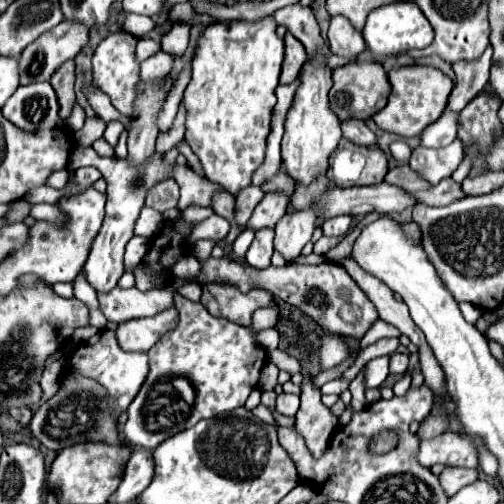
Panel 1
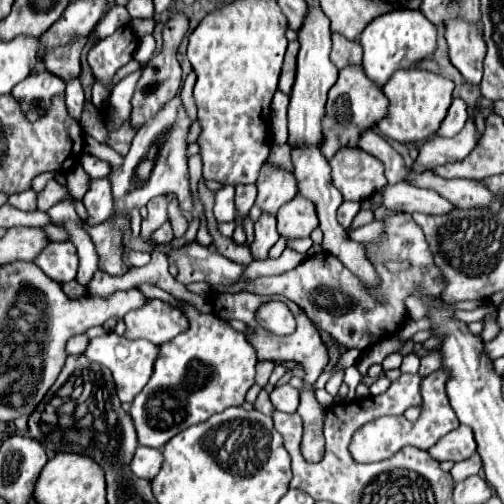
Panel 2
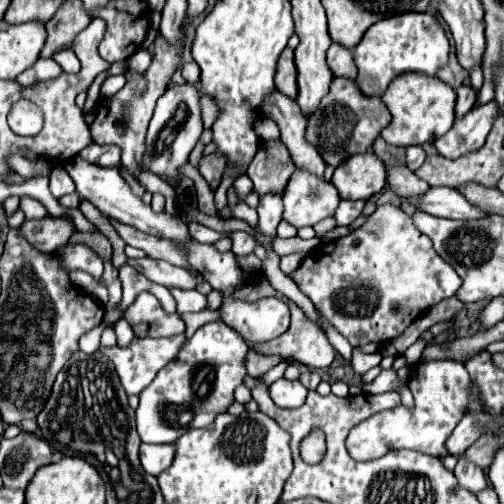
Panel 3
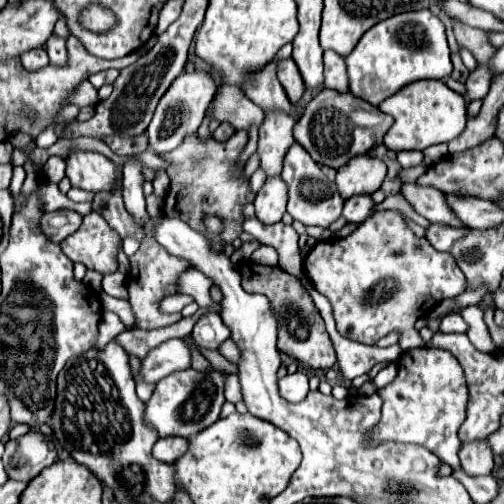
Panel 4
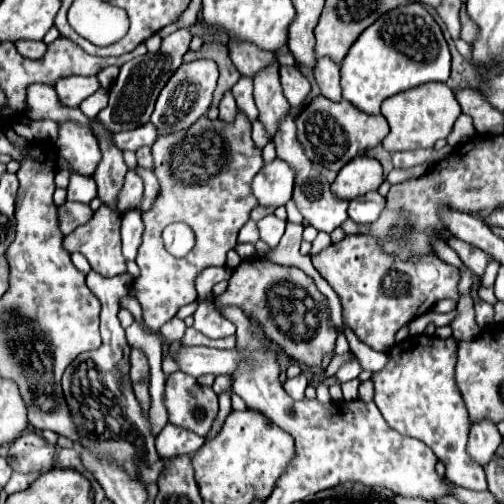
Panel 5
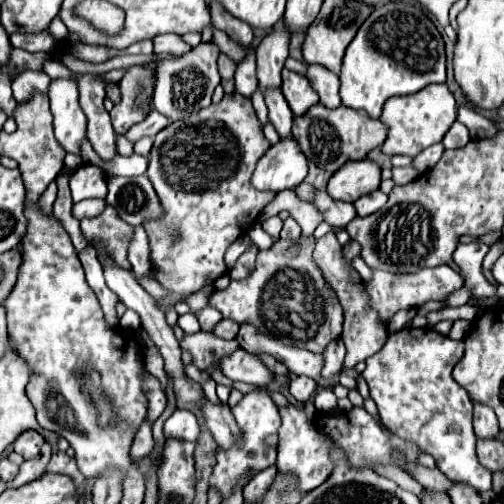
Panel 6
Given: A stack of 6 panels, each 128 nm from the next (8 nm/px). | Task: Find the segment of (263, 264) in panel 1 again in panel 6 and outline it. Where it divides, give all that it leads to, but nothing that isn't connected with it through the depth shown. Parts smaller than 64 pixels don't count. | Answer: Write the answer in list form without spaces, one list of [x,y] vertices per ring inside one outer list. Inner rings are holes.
[[[294,136],[280,138],[258,160],[252,184],[260,190],[282,192],[296,188],[308,174],[308,160]]]

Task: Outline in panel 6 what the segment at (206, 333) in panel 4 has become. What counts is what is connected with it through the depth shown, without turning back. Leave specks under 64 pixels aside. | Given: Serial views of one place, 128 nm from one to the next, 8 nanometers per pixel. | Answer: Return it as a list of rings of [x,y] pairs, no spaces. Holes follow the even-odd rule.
[[[206,286],[206,288],[202,288],[200,292],[196,292],[196,294],[192,294],[186,302],[188,302],[188,306],[192,308],[192,312],[196,312],[196,310],[200,310],[200,308],[204,308],[204,306],[208,306],[208,298],[210,298],[210,294],[214,292],[214,288],[210,288],[210,286]],[[222,320],[216,328],[214,328],[214,334],[220,336],[220,338],[236,338],[238,334],[238,324],[232,322],[232,320]]]

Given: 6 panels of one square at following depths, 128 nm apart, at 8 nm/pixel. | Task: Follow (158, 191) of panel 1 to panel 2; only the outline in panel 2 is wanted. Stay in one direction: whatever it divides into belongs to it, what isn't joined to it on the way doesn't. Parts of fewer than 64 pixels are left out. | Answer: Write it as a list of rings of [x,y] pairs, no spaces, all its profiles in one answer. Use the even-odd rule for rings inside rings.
[[[158,196],[158,198],[152,198],[152,200],[148,202],[148,206],[146,206],[146,208],[148,208],[148,218],[142,220],[142,232],[140,232],[140,236],[142,236],[146,242],[150,242],[150,234],[168,220],[168,216],[166,216],[166,206],[168,206],[166,196]]]

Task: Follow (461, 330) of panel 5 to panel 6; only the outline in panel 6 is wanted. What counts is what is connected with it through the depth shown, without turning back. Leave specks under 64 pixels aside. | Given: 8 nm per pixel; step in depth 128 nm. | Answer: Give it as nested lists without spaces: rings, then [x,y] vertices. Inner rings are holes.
[[[480,240],[458,244],[454,252],[454,262],[462,272],[466,286],[472,290],[472,296],[492,298],[496,296],[497,286],[492,285],[482,276],[482,261],[489,251],[489,246]]]

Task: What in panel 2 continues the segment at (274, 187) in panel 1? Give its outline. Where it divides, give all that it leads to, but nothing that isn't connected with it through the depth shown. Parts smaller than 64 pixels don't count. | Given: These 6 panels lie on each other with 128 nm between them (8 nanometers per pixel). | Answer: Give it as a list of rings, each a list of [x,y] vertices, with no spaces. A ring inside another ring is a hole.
[[[273,142],[270,151],[272,153],[269,154],[267,161],[272,166],[278,166],[283,170],[288,170],[289,172],[292,172],[293,164],[291,161],[290,151],[291,149],[287,143],[283,145],[278,145]]]

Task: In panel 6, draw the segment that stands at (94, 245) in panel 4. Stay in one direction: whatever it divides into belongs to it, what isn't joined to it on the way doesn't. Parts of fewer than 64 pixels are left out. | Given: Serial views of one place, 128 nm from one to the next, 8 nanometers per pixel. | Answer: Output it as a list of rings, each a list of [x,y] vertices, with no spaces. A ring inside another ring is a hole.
[[[106,206],[106,210],[96,218],[84,218],[82,232],[86,240],[102,240],[106,244],[108,254],[122,268],[130,268],[128,244],[132,240],[134,226],[124,222],[112,206]]]

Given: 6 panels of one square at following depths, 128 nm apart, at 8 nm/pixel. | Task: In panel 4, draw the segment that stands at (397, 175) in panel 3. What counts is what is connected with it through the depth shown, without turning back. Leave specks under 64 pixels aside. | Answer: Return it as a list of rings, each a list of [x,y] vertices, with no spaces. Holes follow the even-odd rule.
[[[404,184],[402,186],[404,198],[412,204],[412,208],[428,218],[432,224],[446,224],[452,228],[466,228],[462,220],[452,212],[452,208],[446,202],[446,196],[430,186],[418,186],[418,184]]]

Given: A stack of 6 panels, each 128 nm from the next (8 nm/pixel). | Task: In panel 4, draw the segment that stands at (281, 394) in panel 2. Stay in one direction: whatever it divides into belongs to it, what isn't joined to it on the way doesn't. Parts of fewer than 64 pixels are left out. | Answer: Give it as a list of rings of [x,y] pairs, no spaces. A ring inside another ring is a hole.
[[[302,372],[286,374],[284,378],[278,380],[278,386],[280,386],[280,394],[288,402],[302,402],[308,394],[308,376]]]

